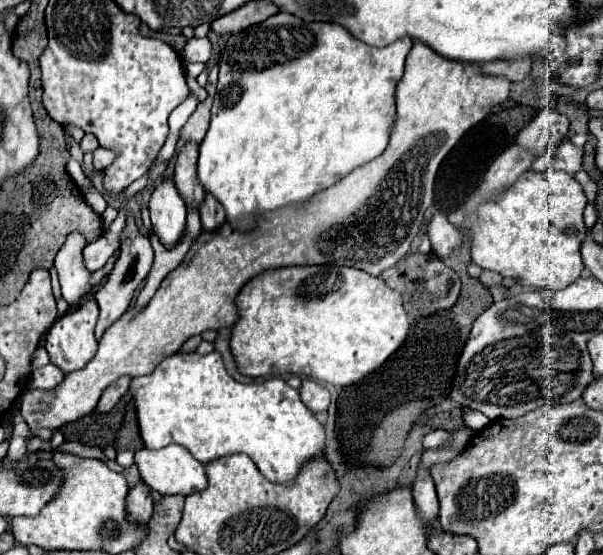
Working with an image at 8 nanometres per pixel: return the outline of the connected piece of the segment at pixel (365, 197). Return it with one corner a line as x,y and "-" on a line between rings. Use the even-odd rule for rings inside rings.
415,42
407,62
405,74
395,90
395,122
391,130
389,146
375,160
355,168
345,178
341,178
331,188
313,196
313,200
297,206
297,208
279,208
277,212
267,212
259,216
259,226
253,232
241,234
225,224
217,232
201,232
201,236
193,242
183,262
165,276
159,290
151,298
151,302
139,312
131,306
99,340
99,350
93,360
71,374
53,388
53,390
27,390
21,398
21,414
27,420
31,430
37,428
61,428
63,424
75,422
81,416
95,410
103,390
113,384
119,376
127,374
131,378
151,374
157,364
177,354
181,344
195,334
205,330
219,330
233,326
239,320
239,310
235,306
235,298
241,288
253,280
255,276
285,268
285,266
315,266
315,264
337,264
359,268
371,276
381,276
387,268
393,268
409,250
413,236
419,232
425,210
433,202
433,186
437,170
443,158
451,152
451,148
463,138
463,134
479,124
493,106
501,104
509,96
511,82
499,76
483,76
479,72
479,64
461,64
455,60
443,60
437,56
427,44

